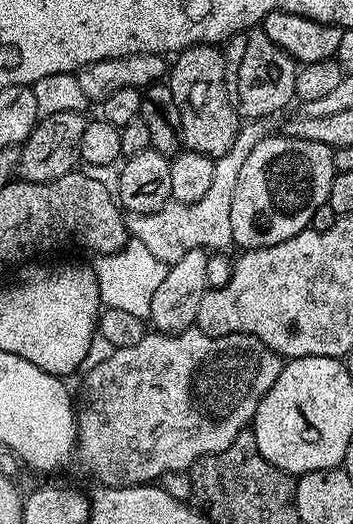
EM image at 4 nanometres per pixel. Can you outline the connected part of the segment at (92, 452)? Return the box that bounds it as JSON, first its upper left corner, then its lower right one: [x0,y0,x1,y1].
[76,326,282,488]

